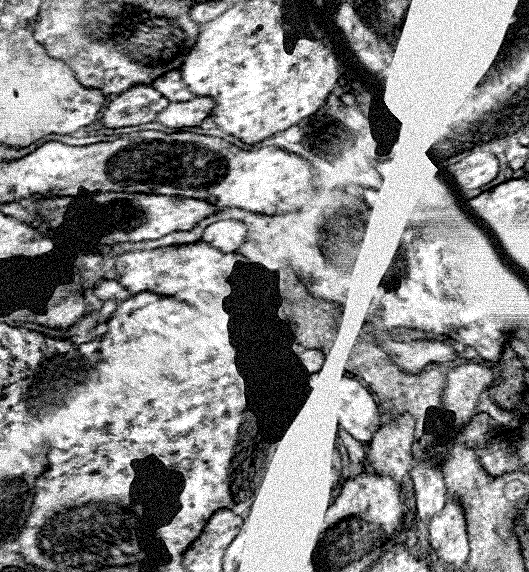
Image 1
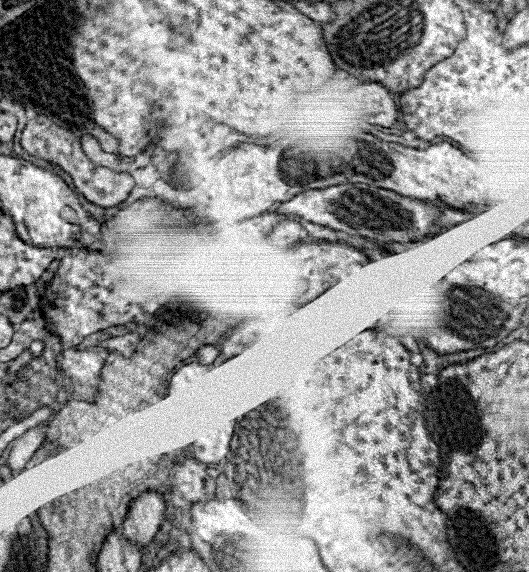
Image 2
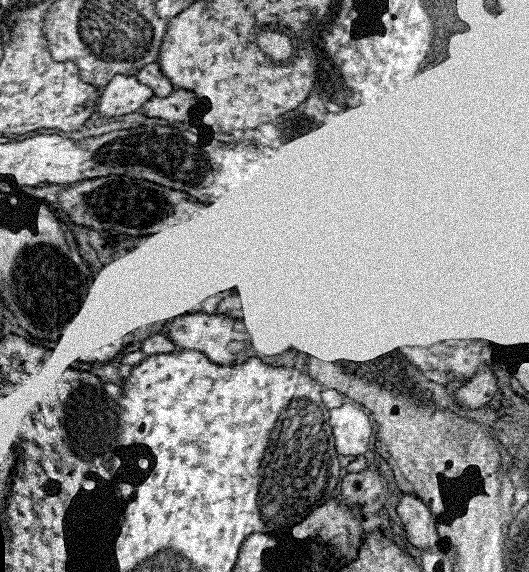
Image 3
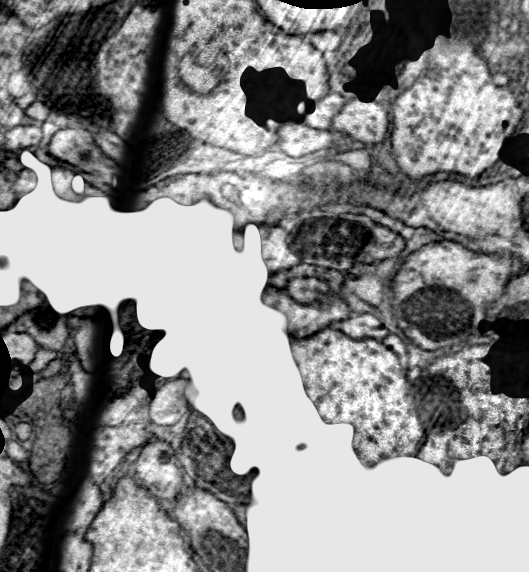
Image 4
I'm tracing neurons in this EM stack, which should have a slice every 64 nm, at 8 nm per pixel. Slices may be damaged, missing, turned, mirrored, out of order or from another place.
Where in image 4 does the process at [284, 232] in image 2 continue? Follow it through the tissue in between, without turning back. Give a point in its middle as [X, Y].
[305, 289]

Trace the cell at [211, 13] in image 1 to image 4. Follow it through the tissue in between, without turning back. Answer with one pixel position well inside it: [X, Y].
[328, 40]

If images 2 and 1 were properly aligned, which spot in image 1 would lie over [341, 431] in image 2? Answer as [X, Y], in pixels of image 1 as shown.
[171, 417]

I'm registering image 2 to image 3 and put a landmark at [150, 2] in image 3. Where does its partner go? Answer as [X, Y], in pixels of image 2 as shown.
[343, 9]

